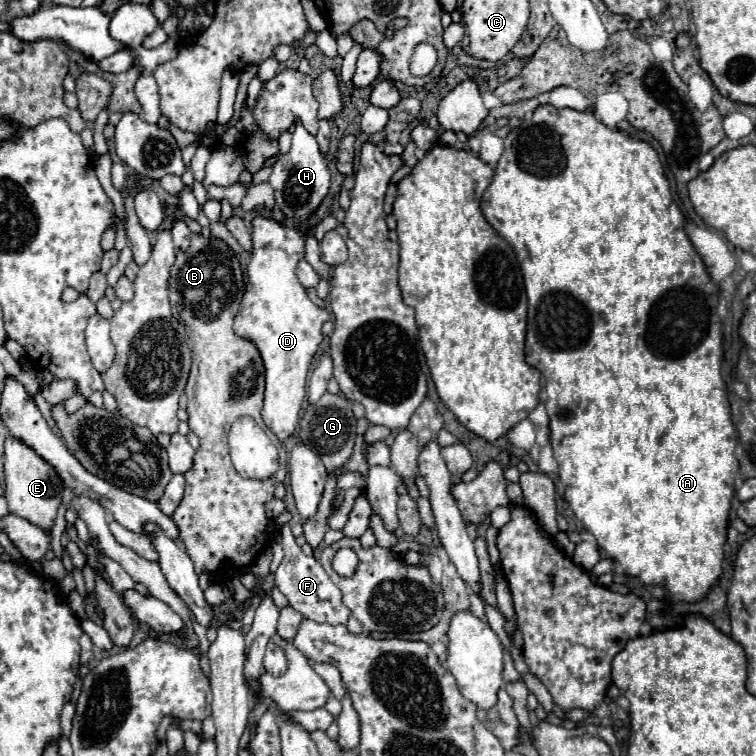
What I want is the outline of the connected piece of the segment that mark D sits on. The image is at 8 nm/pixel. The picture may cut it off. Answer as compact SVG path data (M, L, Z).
M258 215L252 221L252 255L248 263L248 283L234 331L254 341L266 367L266 393L262 419L266 427L284 441L298 425L302 401L306 397L306 375L324 335L322 325L330 319L328 309L314 305L296 277L296 263L304 257L304 235L272 219Z

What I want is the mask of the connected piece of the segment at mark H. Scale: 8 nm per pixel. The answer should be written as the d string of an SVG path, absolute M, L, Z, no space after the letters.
M298 125L292 133L292 149L288 155L280 155L272 175L270 175L270 185L276 195L276 205L288 219L298 219L306 221L322 203L322 199L328 195L330 187L330 171L326 165L324 155L318 149L316 139L302 127Z

